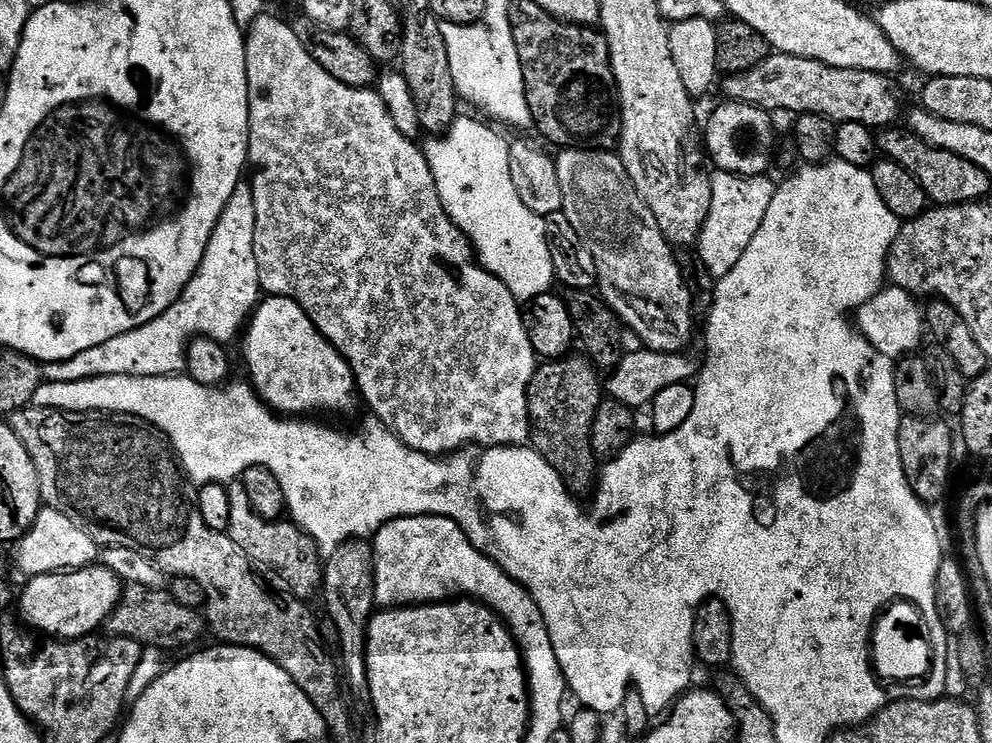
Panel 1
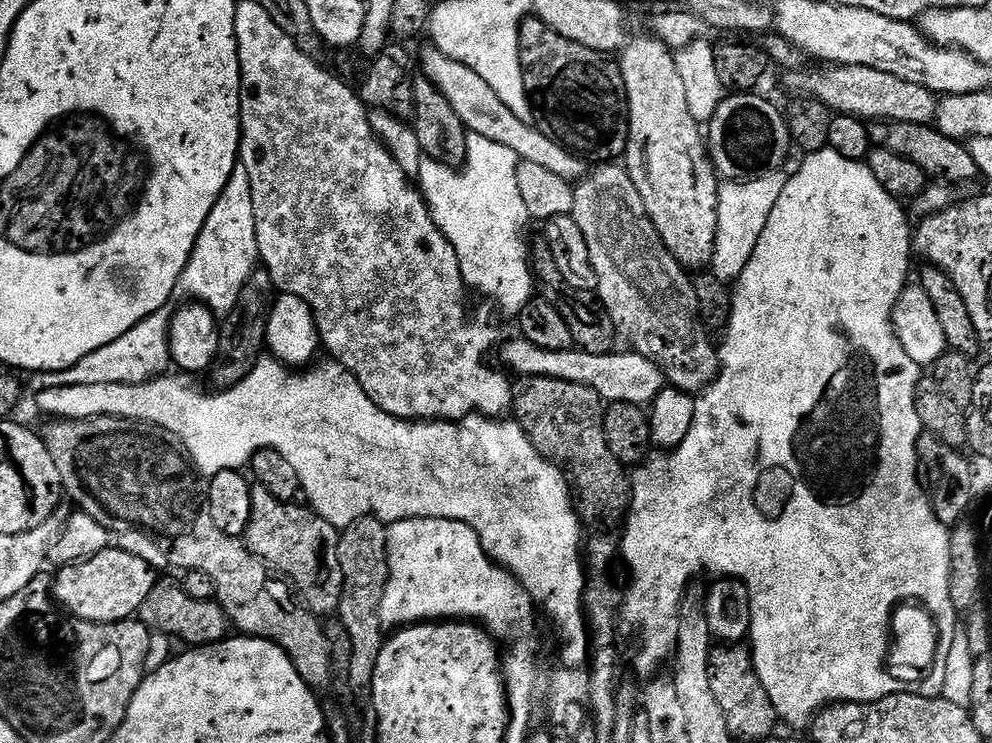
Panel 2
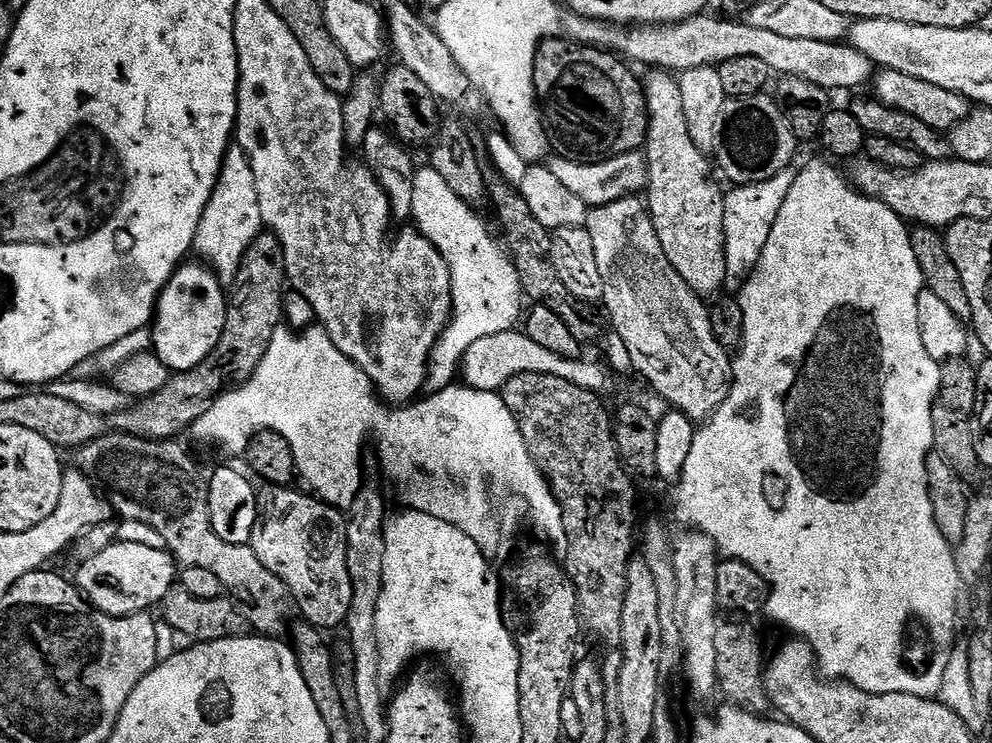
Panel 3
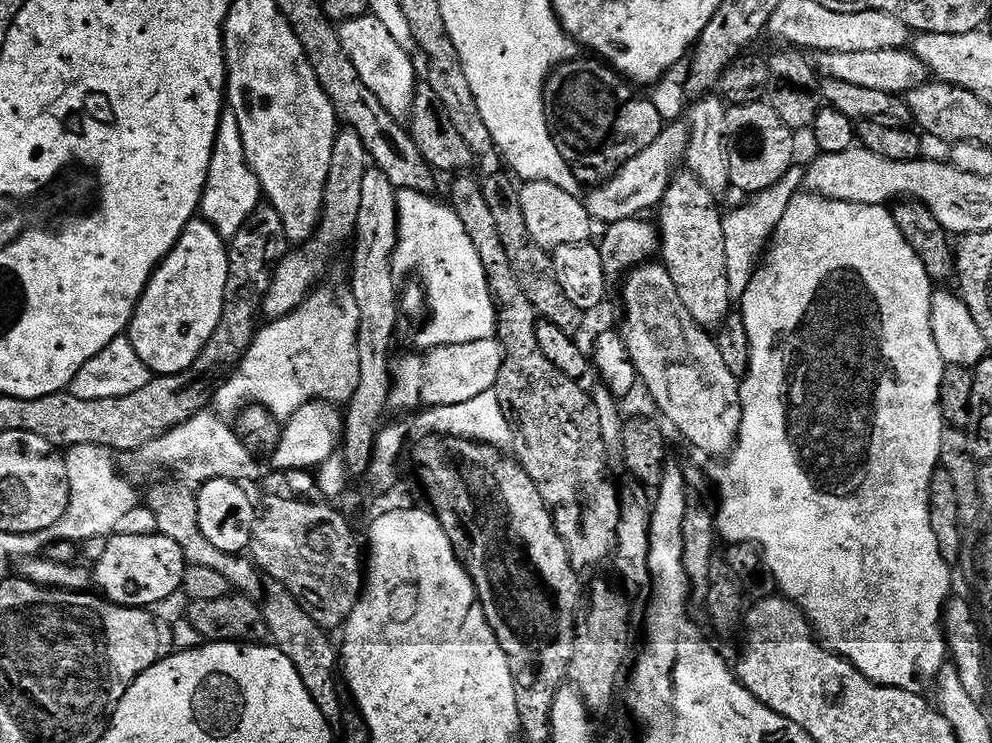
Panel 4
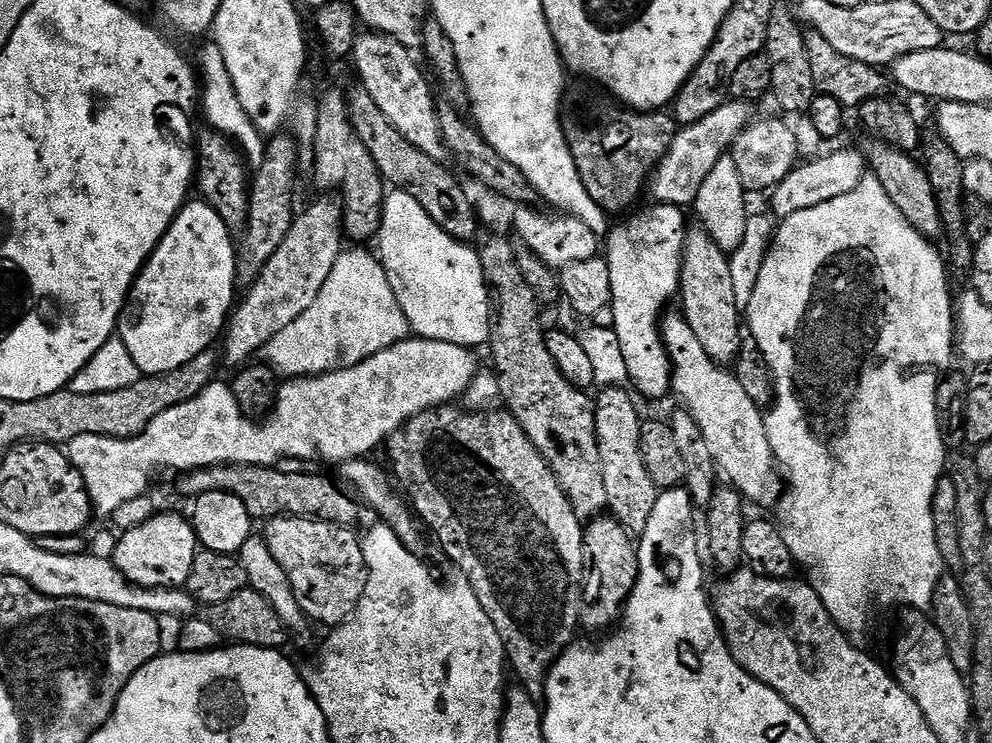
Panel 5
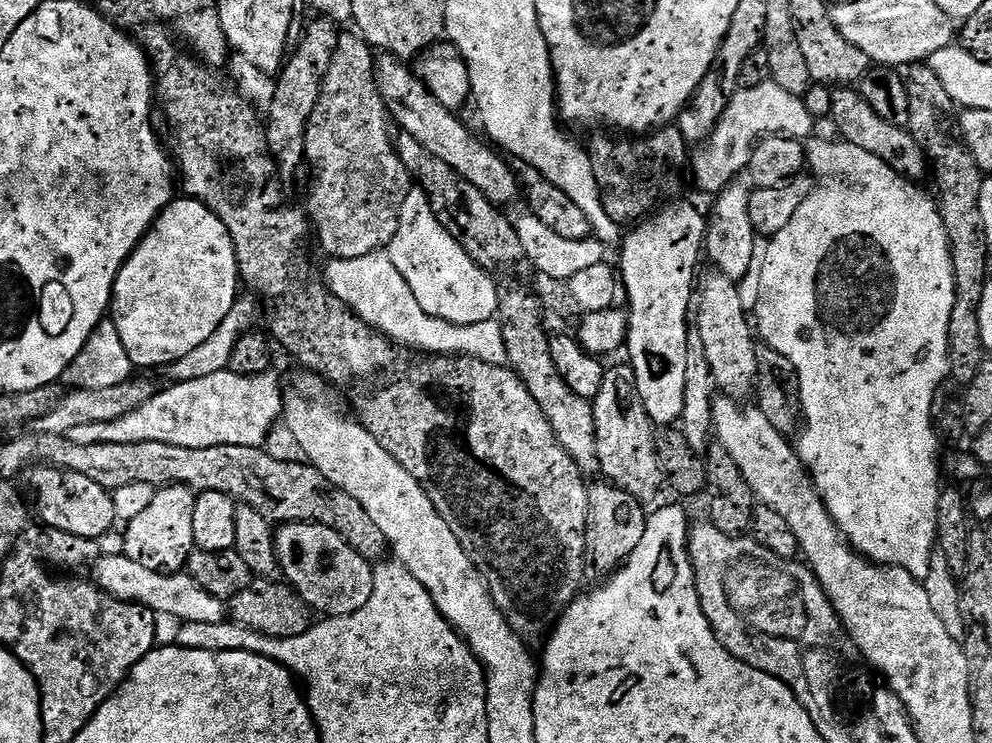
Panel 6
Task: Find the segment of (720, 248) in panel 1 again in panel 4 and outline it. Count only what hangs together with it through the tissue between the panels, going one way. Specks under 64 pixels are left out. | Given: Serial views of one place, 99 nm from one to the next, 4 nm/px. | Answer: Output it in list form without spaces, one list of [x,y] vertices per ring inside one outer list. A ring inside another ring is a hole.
[[[799,166],[789,168],[774,186],[755,193],[741,208],[724,216],[724,237],[726,238],[726,282],[730,282],[730,294],[733,301],[738,302],[746,294],[746,286],[750,286],[750,278],[765,255],[766,249],[776,232],[778,222],[782,222],[782,214],[786,214],[786,206],[801,191],[805,169]]]

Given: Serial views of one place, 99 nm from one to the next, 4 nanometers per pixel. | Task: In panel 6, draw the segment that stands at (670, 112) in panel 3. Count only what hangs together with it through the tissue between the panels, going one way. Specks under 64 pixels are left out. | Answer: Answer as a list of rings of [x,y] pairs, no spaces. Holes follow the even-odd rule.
[[[712,274],[712,277],[705,282],[704,289],[702,288],[703,284],[698,292],[694,326],[702,334],[702,343],[705,347],[706,358],[709,360],[715,387],[725,396],[751,397],[756,383],[756,372],[759,369],[755,357],[755,346],[758,340],[754,335],[753,325],[750,323],[749,313],[745,312],[742,306],[739,287],[735,281],[725,276]]]

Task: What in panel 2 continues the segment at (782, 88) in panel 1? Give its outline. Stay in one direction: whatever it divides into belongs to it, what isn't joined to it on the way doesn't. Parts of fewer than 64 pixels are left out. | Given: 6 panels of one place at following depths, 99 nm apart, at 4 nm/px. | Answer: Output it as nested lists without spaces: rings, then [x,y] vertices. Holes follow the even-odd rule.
[[[824,66],[821,72],[809,70],[792,70],[787,73],[784,88],[789,97],[817,100],[833,113],[845,116],[857,116],[865,122],[914,122],[915,124],[932,124],[938,107],[937,93],[926,90],[906,78],[894,78],[882,70],[870,66]]]

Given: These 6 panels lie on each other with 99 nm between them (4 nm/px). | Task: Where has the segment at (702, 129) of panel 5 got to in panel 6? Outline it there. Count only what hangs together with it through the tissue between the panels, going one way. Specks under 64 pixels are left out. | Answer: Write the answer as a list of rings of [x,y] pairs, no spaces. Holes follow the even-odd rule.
[[[766,83],[753,88],[740,88],[730,98],[730,106],[722,114],[711,140],[695,149],[690,160],[690,176],[704,192],[719,194],[737,179],[747,173],[752,151],[761,140],[770,136],[788,136],[792,140],[807,141],[813,135],[814,118],[806,110],[801,97],[782,90],[782,86]]]

